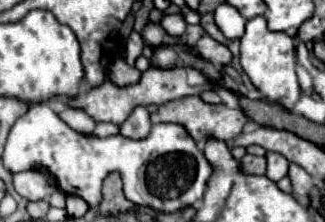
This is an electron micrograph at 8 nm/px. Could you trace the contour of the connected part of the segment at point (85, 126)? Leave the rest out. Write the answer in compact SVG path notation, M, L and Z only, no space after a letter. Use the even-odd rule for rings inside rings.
M68 109L68 111L62 111L60 113L60 119L70 125L74 131L82 133L82 135L92 135L96 123L92 117L88 117L84 111L78 111L78 109Z

